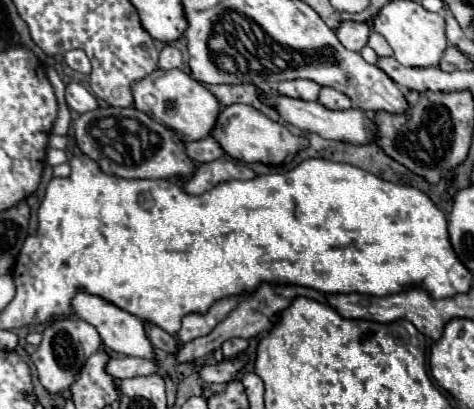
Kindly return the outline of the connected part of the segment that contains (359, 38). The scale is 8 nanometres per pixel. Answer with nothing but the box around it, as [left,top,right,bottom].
[336,22,370,52]

